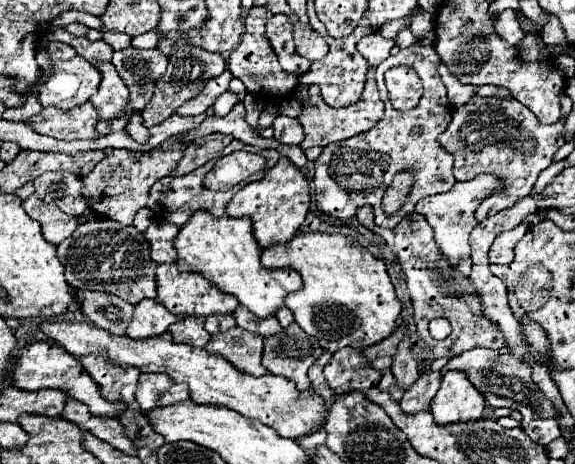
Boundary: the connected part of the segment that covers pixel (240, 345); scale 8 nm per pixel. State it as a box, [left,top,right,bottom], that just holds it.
[206,327,268,375]

